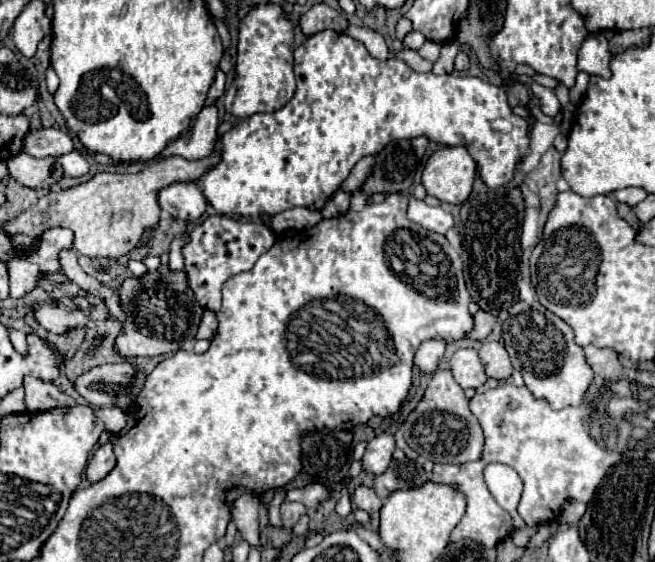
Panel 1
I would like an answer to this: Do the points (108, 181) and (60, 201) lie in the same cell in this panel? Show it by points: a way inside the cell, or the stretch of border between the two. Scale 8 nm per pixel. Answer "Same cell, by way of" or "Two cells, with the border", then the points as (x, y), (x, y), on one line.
Same cell, by way of (84, 194)

